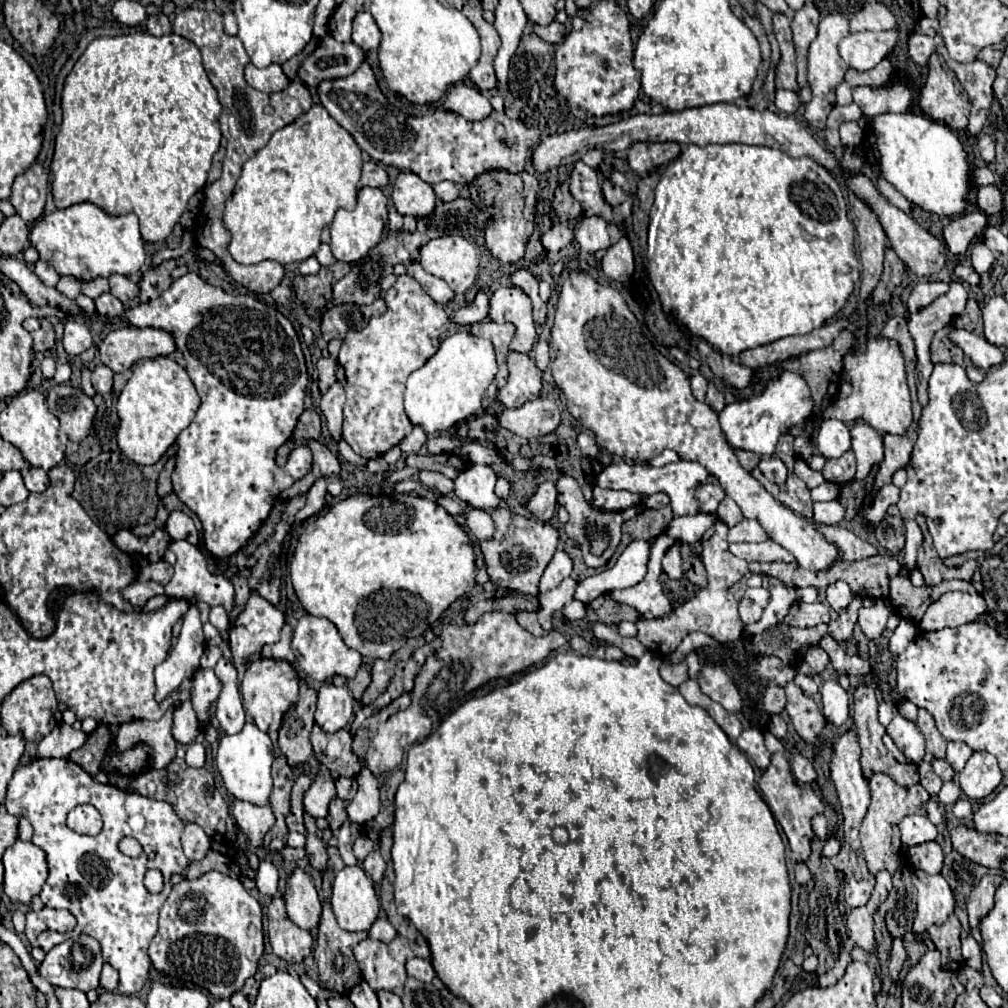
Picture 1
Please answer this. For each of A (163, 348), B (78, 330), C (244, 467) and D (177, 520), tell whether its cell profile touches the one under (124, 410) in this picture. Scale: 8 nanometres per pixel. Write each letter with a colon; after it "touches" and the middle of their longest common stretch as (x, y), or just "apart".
A: touches (149, 358)
B: apart
C: touches (199, 401)
D: apart

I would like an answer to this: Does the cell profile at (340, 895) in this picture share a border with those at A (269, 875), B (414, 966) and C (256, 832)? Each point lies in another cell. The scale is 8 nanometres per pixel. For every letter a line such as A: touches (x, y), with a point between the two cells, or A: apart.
A: apart
B: apart
C: apart

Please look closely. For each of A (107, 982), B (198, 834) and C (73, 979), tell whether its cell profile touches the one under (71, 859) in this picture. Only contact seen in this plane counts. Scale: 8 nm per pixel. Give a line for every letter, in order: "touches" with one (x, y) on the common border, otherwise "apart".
A: touches (117, 971)
B: touches (182, 845)
C: touches (79, 935)

